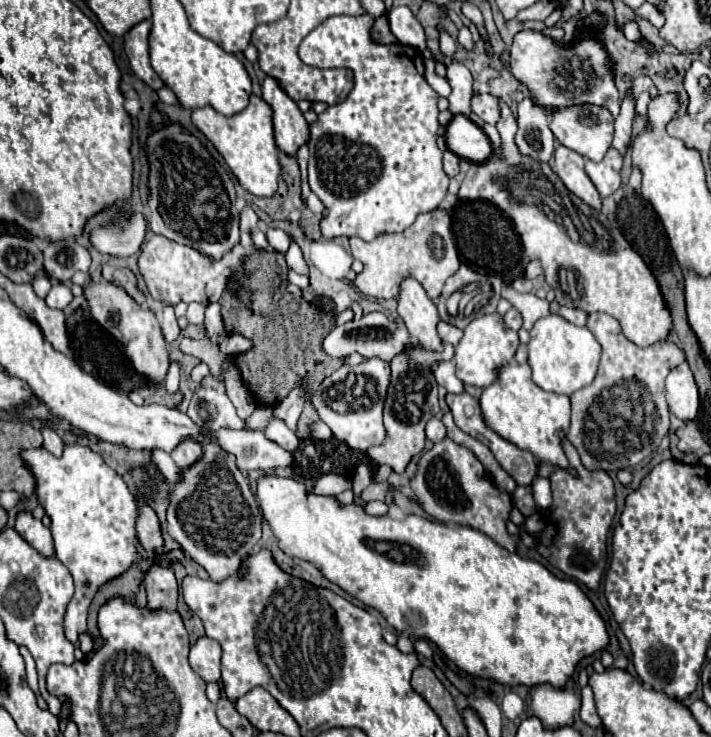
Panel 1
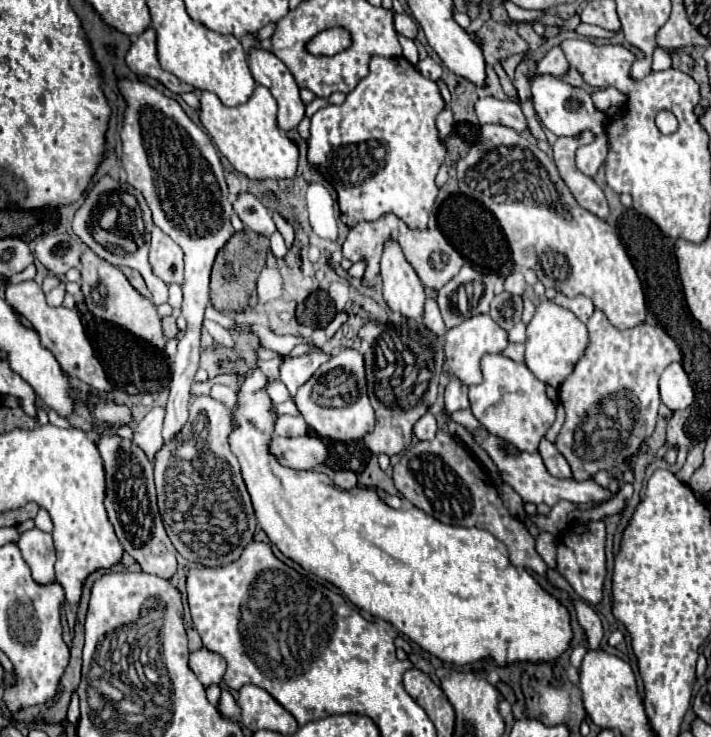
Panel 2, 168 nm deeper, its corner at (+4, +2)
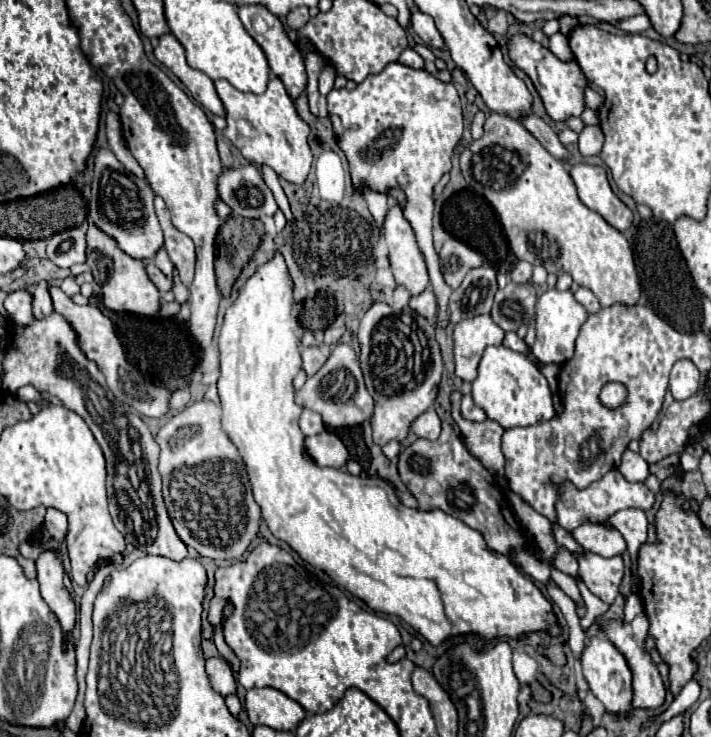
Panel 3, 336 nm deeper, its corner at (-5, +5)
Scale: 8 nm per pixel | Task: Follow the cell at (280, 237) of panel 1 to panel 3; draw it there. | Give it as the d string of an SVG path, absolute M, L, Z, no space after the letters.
M254 164L226 168L222 176L218 176L218 198L226 202L234 214L244 218L258 218L260 214L272 216L278 210L270 188Z

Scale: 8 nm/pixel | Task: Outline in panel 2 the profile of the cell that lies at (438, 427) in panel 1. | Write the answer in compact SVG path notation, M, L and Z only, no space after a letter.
M425 413L417 423L415 423L415 429L413 429L413 435L417 439L433 439L437 433L437 421L431 413Z

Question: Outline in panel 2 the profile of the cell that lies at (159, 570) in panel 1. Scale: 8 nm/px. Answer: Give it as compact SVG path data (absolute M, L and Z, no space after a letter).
M101 437L97 445L105 471L107 471L107 497L105 507L109 513L109 521L115 527L115 533L129 555L141 565L145 573L171 579L177 573L175 547L171 545L159 509L155 501L155 485L153 485L153 463L145 457L145 453L133 447L129 441L121 437Z

